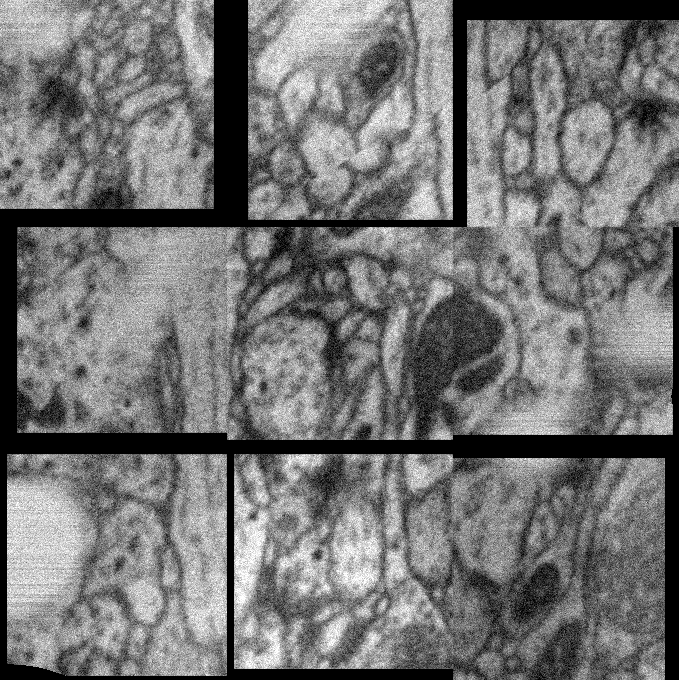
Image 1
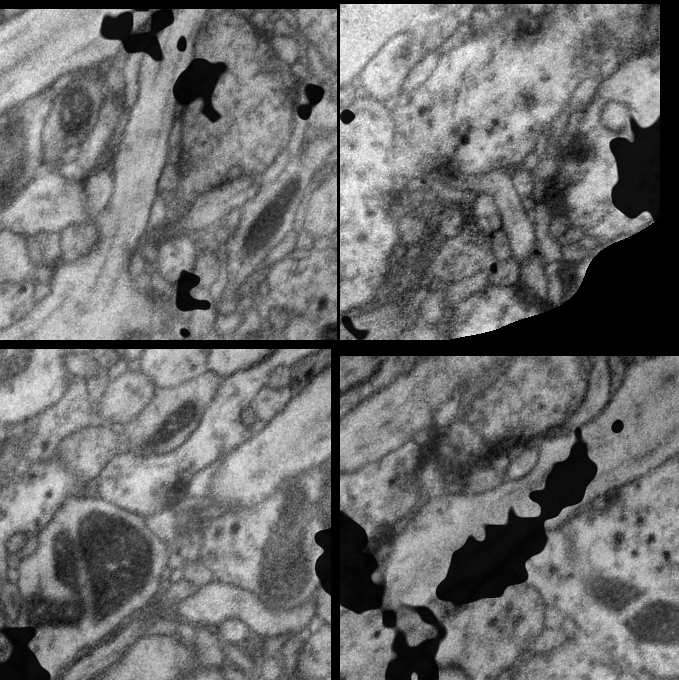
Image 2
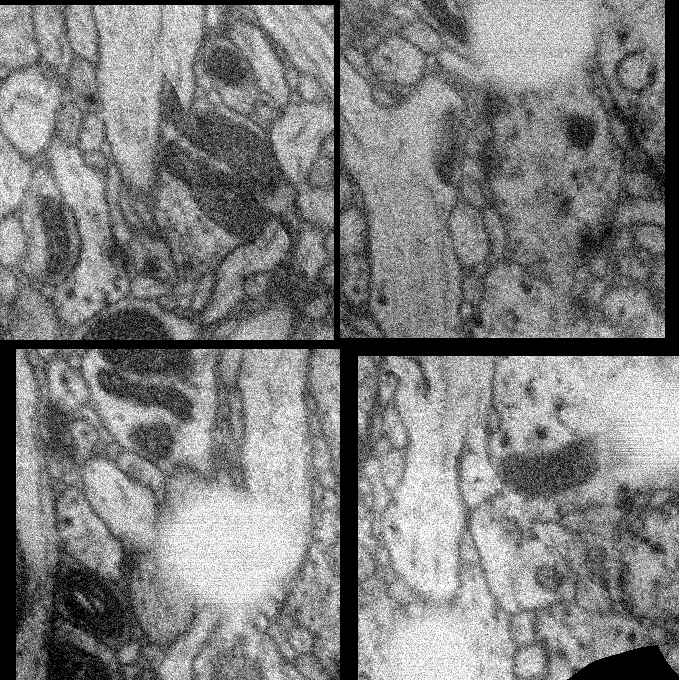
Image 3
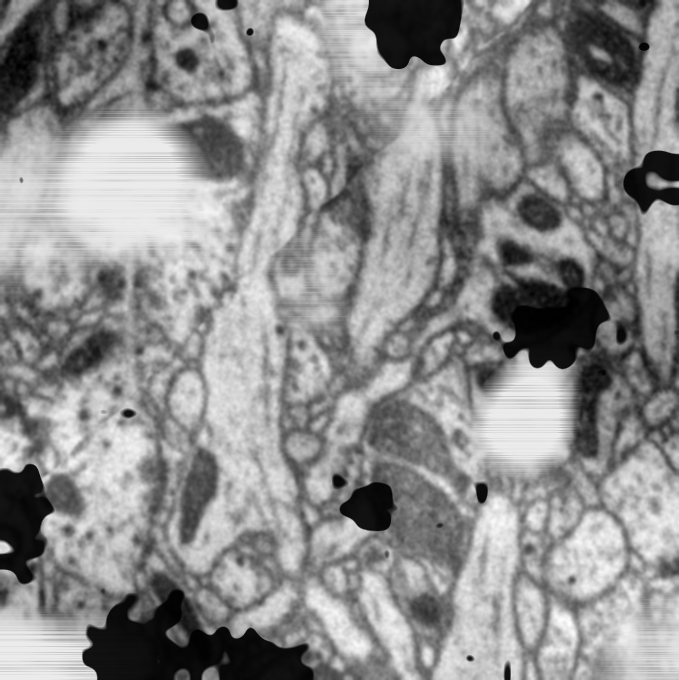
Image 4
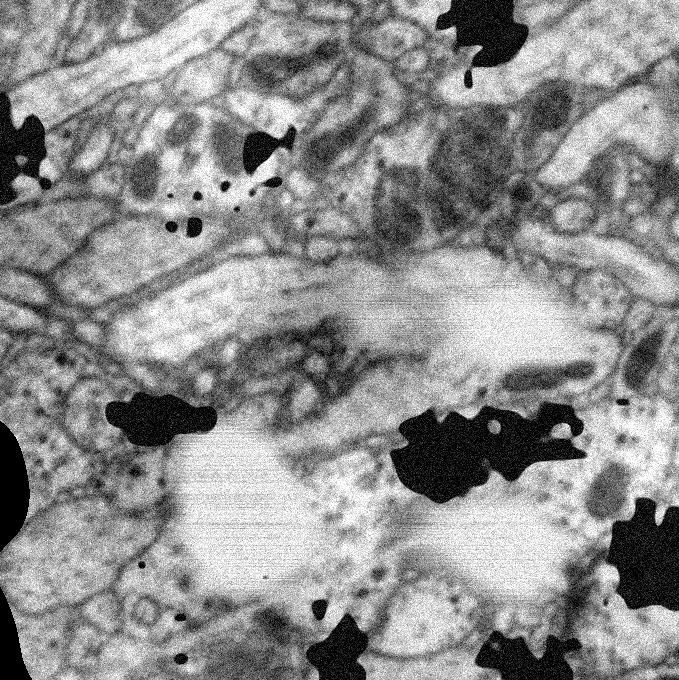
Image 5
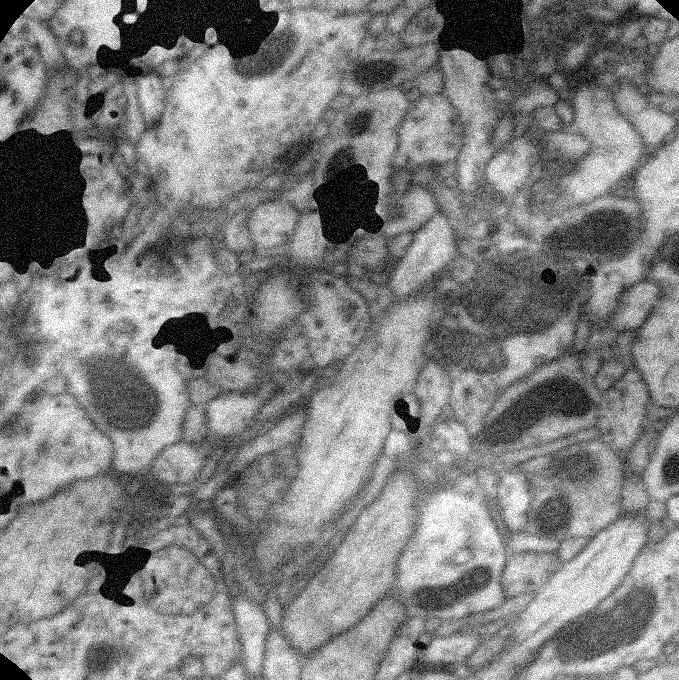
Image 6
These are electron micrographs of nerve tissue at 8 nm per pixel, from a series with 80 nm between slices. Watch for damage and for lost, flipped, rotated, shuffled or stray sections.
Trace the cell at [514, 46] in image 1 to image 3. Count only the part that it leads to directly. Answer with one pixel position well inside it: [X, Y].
[80, 32]

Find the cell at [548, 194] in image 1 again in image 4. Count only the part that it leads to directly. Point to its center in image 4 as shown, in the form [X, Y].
[595, 398]

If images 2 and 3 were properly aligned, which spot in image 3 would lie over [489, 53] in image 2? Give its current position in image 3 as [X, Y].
[514, 145]

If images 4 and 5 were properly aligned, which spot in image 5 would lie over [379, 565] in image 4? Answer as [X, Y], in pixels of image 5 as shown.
[529, 182]

